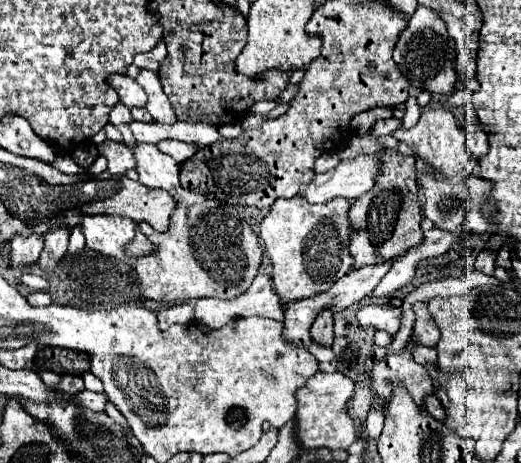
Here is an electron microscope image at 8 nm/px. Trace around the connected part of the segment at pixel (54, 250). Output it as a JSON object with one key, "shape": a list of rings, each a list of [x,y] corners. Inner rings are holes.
{"shape":[[[54,227],[54,229],[46,231],[46,235],[44,235],[44,249],[42,249],[40,259],[38,259],[38,263],[44,269],[48,269],[48,271],[56,269],[58,261],[66,253],[68,237],[70,237],[70,227]]]}

